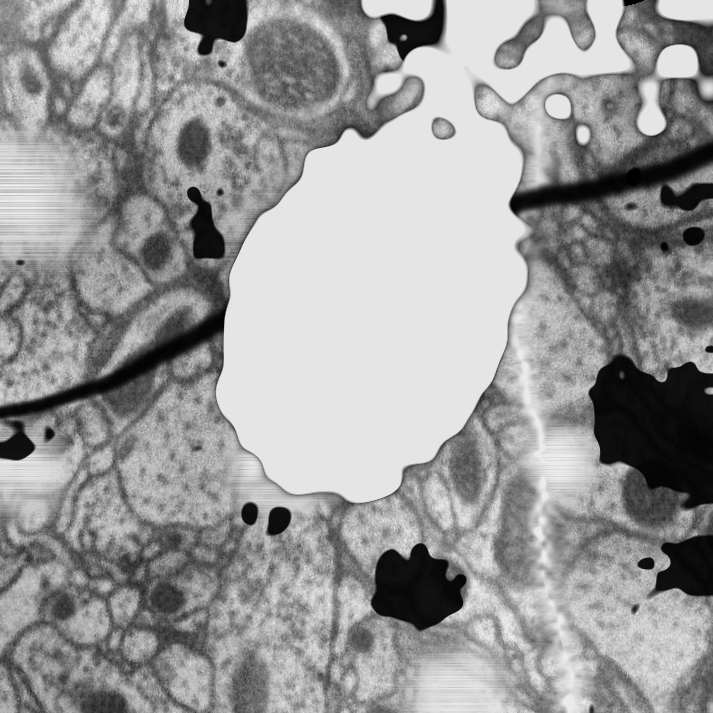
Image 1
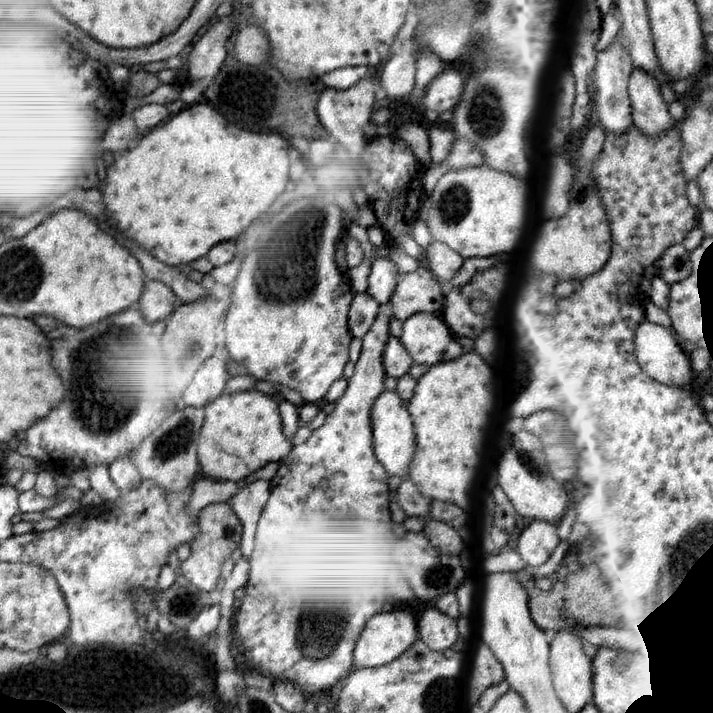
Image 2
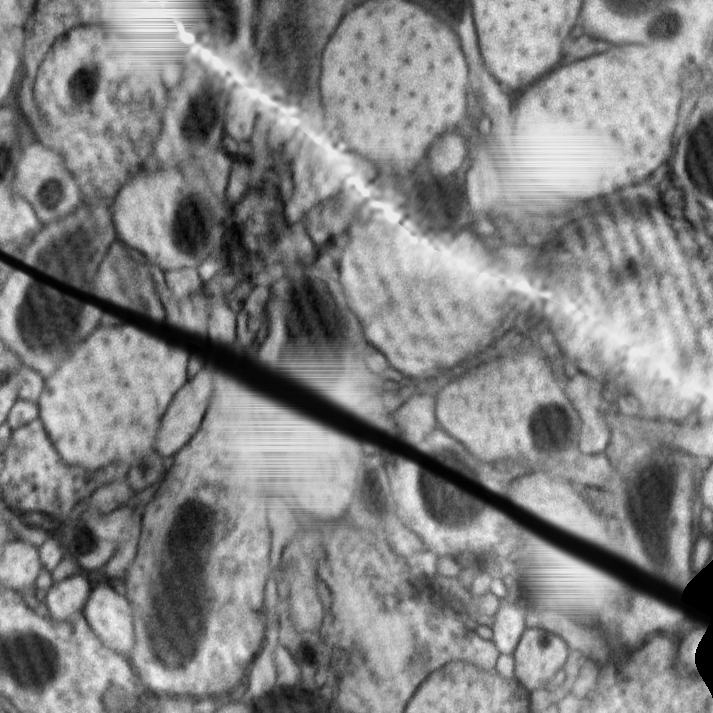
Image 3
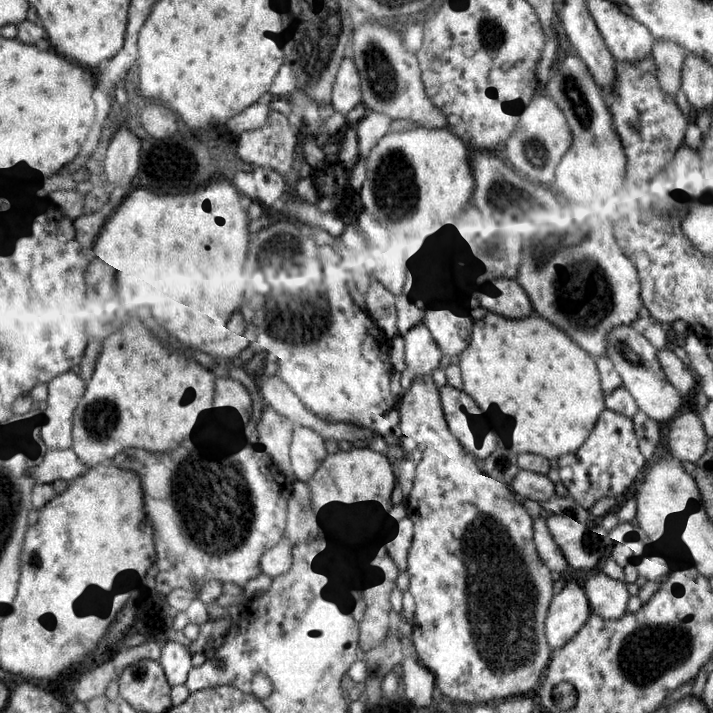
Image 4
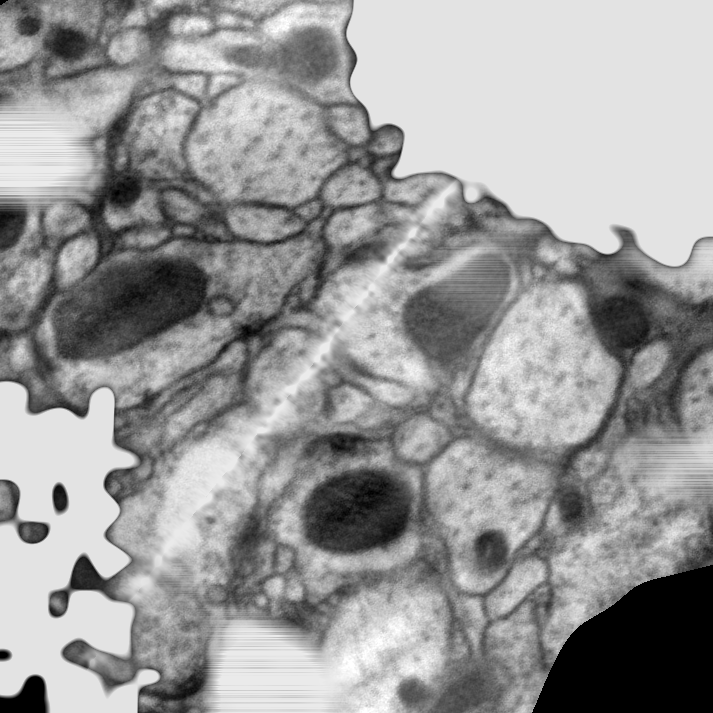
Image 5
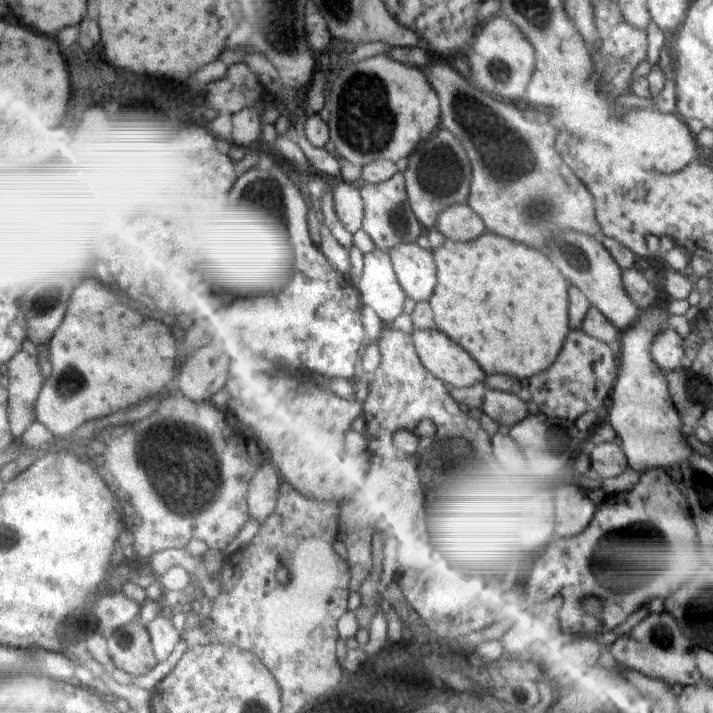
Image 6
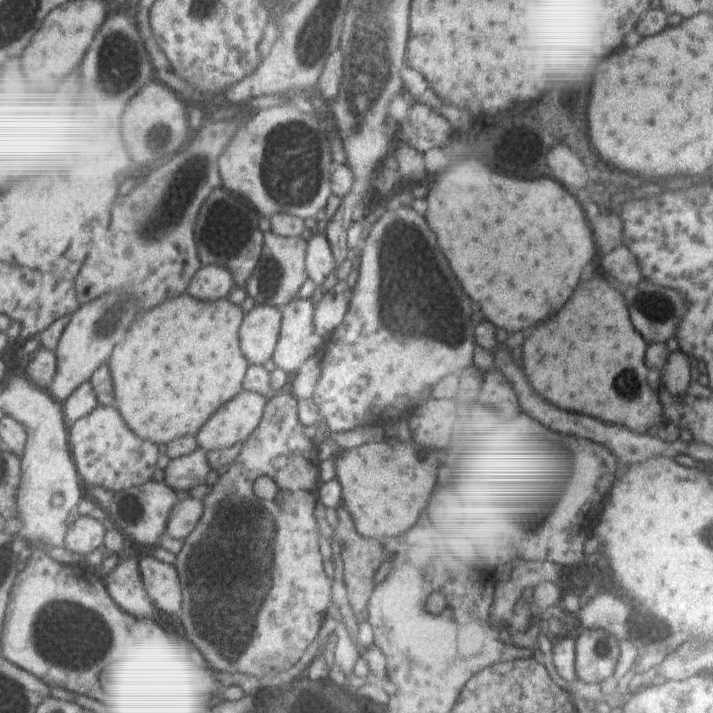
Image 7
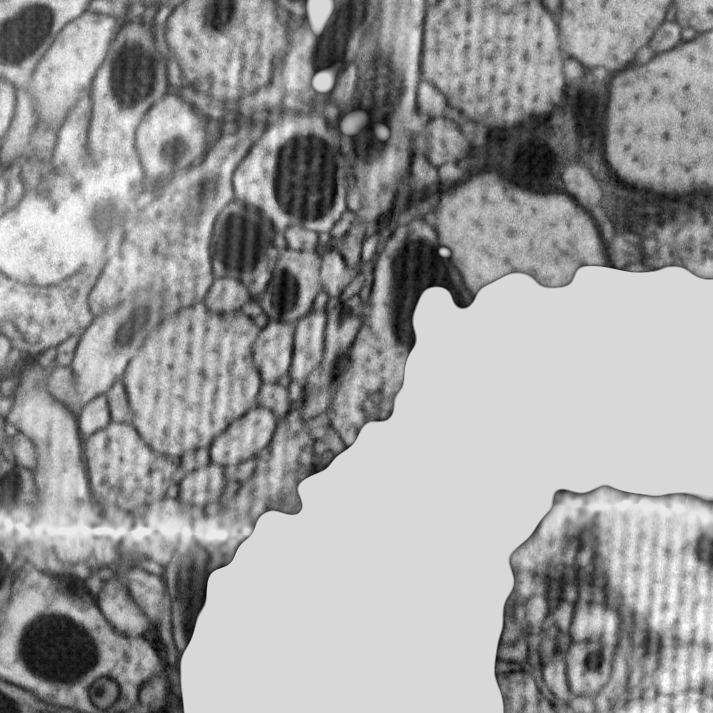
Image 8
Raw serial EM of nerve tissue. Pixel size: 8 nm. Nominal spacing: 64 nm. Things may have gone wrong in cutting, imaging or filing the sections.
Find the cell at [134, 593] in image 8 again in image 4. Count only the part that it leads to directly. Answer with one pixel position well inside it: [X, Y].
[572, 609]

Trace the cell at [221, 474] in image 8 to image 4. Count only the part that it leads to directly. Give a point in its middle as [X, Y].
[534, 487]

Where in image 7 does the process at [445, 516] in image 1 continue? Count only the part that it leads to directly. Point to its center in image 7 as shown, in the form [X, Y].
[431, 422]

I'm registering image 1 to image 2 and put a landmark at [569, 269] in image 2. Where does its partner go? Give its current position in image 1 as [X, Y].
[100, 294]

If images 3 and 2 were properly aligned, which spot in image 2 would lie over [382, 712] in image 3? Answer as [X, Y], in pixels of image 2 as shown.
[90, 632]

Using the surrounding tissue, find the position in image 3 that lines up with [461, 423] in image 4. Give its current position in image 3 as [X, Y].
[187, 416]

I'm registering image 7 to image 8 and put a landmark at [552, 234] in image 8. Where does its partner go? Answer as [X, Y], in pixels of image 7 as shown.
[538, 219]

